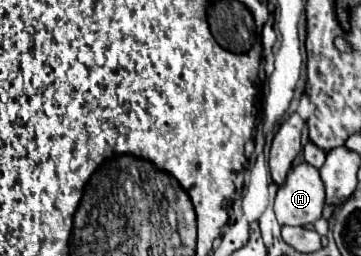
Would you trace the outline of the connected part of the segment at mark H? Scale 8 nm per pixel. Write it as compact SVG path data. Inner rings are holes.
M309 163L295 165L275 197L275 215L281 225L311 225L323 215L325 187L319 171Z

